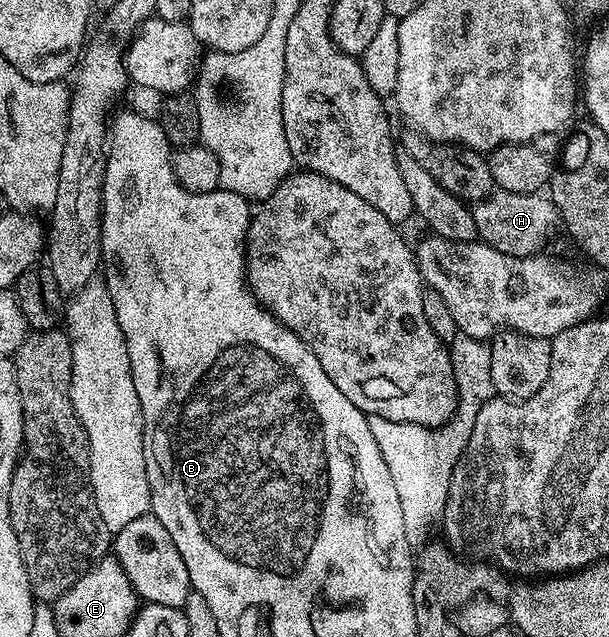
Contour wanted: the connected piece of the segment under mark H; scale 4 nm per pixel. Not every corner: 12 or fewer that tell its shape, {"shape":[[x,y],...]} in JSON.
{"shape":[[497,190],[471,211],[478,237],[538,255],[558,208],[542,193]]}

